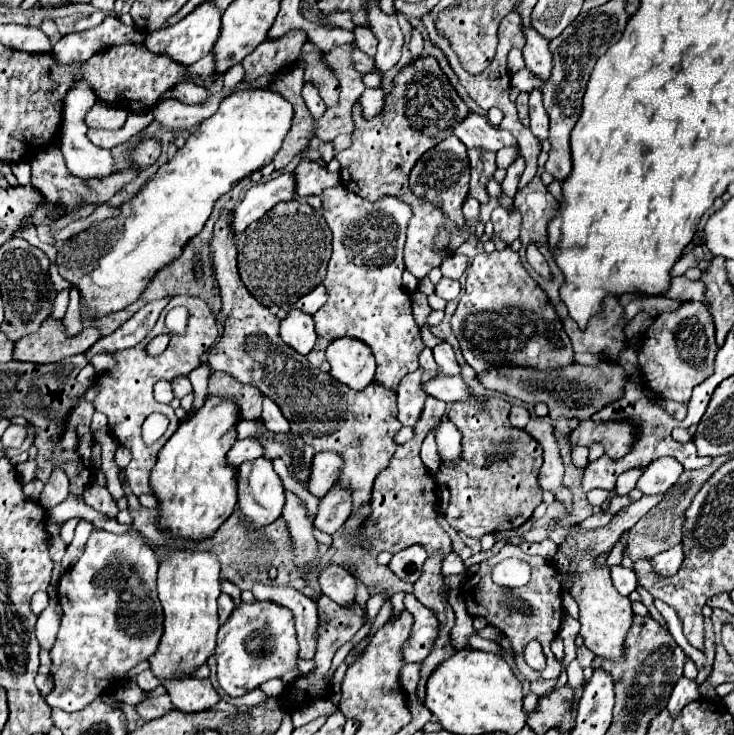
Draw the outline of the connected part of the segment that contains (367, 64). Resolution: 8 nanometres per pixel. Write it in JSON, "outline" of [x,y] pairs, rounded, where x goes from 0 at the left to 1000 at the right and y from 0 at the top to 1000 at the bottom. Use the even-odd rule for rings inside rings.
{"outline":[[[488,65],[482,68],[482,73],[480,73],[480,82],[482,82],[482,90],[485,90],[485,95],[488,95],[488,98],[493,98],[493,101],[501,101],[501,98],[515,98],[510,79],[499,76],[499,73],[496,73],[496,71],[490,71]]]}

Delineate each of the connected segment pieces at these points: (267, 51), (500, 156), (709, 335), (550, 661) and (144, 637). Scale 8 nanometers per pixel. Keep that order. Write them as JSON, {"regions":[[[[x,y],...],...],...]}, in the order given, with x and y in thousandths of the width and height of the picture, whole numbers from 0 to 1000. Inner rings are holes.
{"regions":[[[[395,41],[379,54],[360,54],[330,84],[335,93],[332,109],[346,109],[360,101],[376,101],[381,93],[398,87],[409,76],[409,65],[420,54],[414,41]]],[[[684,201],[684,204],[678,204],[676,207],[676,226],[678,229],[692,229],[698,223],[698,215],[700,215],[698,207],[703,207],[703,204],[700,201]]],[[[937,411],[921,424],[905,424],[894,430],[891,441],[880,449],[875,471],[869,476],[872,503],[877,506],[880,525],[899,541],[935,547],[943,531],[973,509],[973,441],[970,427],[956,411]]],[[[687,743],[676,756],[659,762],[654,767],[654,776],[643,786],[638,786],[638,792],[632,795],[632,816],[635,816],[638,835],[640,838],[657,838],[657,841],[665,844],[665,849],[673,849],[678,857],[684,857],[687,865],[695,871],[695,876],[700,879],[700,884],[706,890],[711,890],[711,884],[717,882],[717,876],[722,871],[744,873],[744,914],[730,914],[730,912],[719,909],[719,903],[703,903],[706,914],[714,922],[730,925],[730,922],[760,922],[763,920],[763,903],[757,901],[757,895],[749,887],[749,873],[760,863],[763,844],[766,844],[763,795],[755,786],[755,770],[752,770],[749,762],[744,762],[738,756],[719,756],[706,743]],[[692,756],[711,759],[725,770],[725,786],[717,797],[703,800],[703,803],[692,803],[692,800],[676,797],[670,792],[670,786],[668,786],[670,773]],[[649,786],[651,786],[651,792],[649,792]]],[[[128,721],[123,727],[114,754],[98,773],[87,778],[79,795],[79,816],[87,835],[76,876],[68,884],[68,917],[74,922],[74,939],[63,947],[63,955],[71,963],[90,969],[106,969],[109,963],[117,963],[128,950],[147,941],[155,925],[169,922],[174,912],[202,898],[202,893],[215,882],[223,835],[213,805],[213,778],[213,754],[188,727],[153,727],[144,721]]]]}

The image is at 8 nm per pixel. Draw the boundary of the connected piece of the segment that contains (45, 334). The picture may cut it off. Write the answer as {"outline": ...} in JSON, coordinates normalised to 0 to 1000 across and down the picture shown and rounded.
{"outline":[[[65,433],[54,449],[19,465],[19,490],[46,493],[46,495],[74,495],[101,482],[114,482],[131,463],[136,452],[131,446],[117,446],[109,457],[93,460],[82,435]]]}

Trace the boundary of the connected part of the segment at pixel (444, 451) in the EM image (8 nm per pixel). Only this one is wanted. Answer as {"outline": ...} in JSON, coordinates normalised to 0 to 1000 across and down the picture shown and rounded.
{"outline":[[[605,571],[597,577],[594,582],[594,607],[597,607],[597,618],[602,623],[602,629],[608,626],[621,626],[629,615],[629,601],[627,601],[627,588],[624,582],[613,574]]]}

